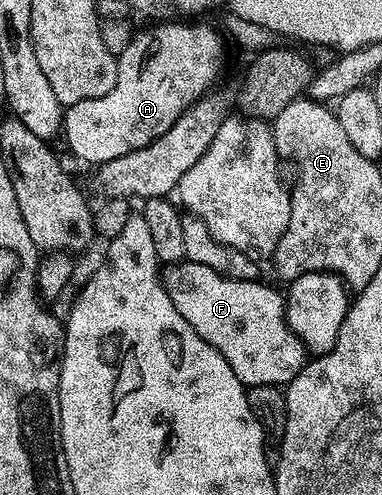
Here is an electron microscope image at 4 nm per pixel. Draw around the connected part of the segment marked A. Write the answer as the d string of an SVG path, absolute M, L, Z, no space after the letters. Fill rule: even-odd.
M164 20L152 24L149 30L133 37L118 55L116 83L106 96L83 98L64 111L63 141L68 141L72 154L84 162L103 164L118 156L126 156L138 148L146 148L158 136L165 134L190 107L213 89L216 77L224 66L224 42L216 30L208 26L192 26L188 20Z

